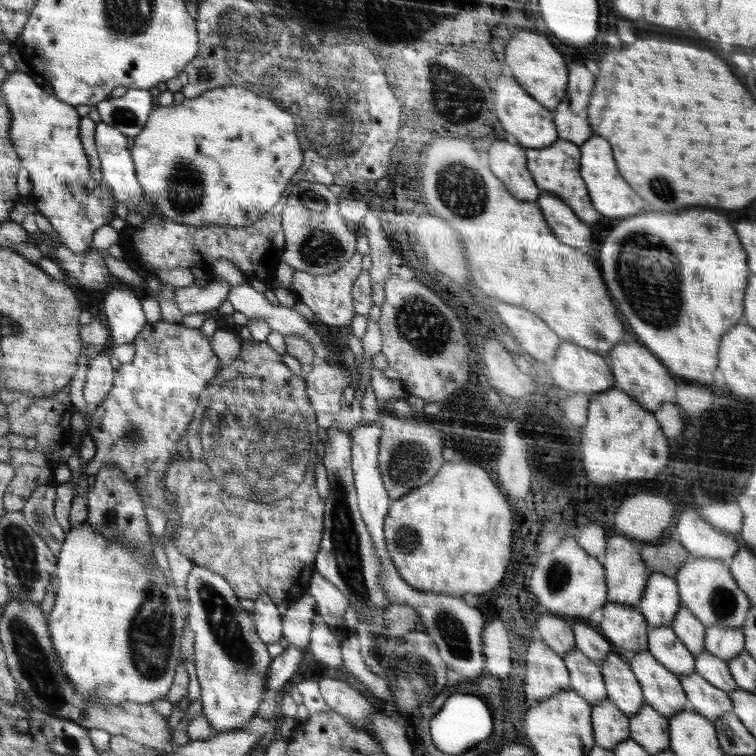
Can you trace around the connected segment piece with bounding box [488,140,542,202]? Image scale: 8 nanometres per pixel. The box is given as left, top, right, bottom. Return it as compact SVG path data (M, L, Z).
M504 140L494 142L490 146L488 168L496 178L504 182L510 194L518 200L536 202L542 194L536 188L534 180L530 182L530 172L526 170L526 152L518 144L508 144Z

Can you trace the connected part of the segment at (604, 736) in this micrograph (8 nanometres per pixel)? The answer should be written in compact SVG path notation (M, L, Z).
M608 698L593 705L591 718L593 738L595 739L595 744L600 748L613 751L617 744L620 744L622 741L626 741L626 739L630 739L629 718L626 717L624 713L620 712L618 707Z

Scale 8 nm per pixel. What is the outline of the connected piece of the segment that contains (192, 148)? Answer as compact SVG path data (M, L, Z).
M224 86L222 88L214 88L206 91L204 94L192 99L184 99L181 104L160 106L153 110L142 127L142 130L134 137L133 145L131 146L131 156L134 162L136 177L141 185L145 197L152 201L152 207L155 213L166 216L171 222L192 226L204 227L206 225L218 225L226 227L242 227L250 226L262 216L282 198L284 188L288 186L290 178L298 172L298 168L304 162L302 150L300 150L300 143L296 134L294 134L294 120L292 114L278 108L272 100L266 98L258 98L256 94L236 88L236 86Z

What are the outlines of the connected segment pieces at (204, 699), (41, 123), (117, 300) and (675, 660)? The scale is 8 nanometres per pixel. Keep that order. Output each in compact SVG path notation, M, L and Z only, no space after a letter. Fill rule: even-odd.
M194 565L187 578L187 600L189 602L187 626L194 632L194 652L196 655L195 673L201 687L200 702L206 721L212 728L212 736L228 731L246 731L248 721L256 717L259 704L264 701L266 675L272 658L267 645L260 642L252 619L252 614L242 608L239 596L232 590L228 581L204 566Z
M19 70L10 73L9 77L4 79L1 93L11 114L9 137L14 152L20 157L21 168L30 173L30 198L36 203L36 212L50 221L61 245L75 253L84 252L92 245L94 232L102 226L115 224L117 219L114 218L116 201L112 197L108 182L96 181L90 173L90 163L79 133L80 115L76 112L75 106L70 106L58 100L53 93L48 93L43 85L36 82L34 75Z
M113 288L105 293L108 294L104 314L108 318L111 336L108 348L132 343L147 323L140 304L142 293L126 288Z
M671 626L649 629L648 652L674 675L690 675L695 672L696 657L678 641Z

